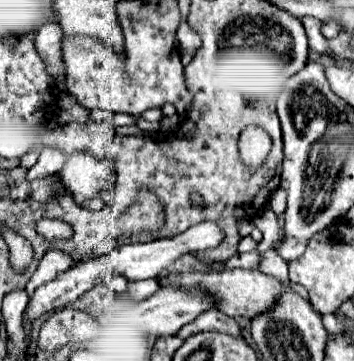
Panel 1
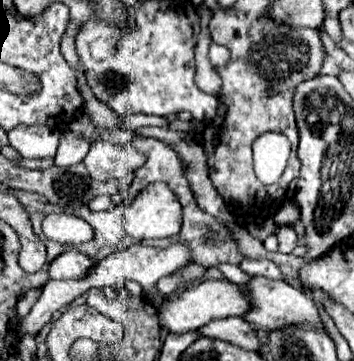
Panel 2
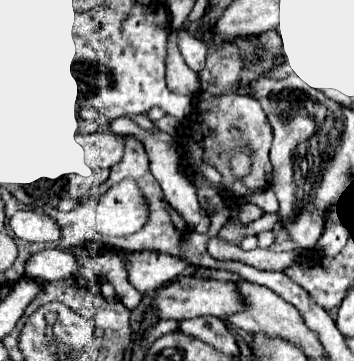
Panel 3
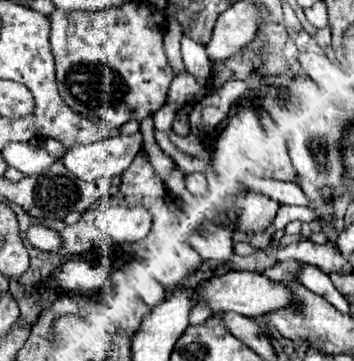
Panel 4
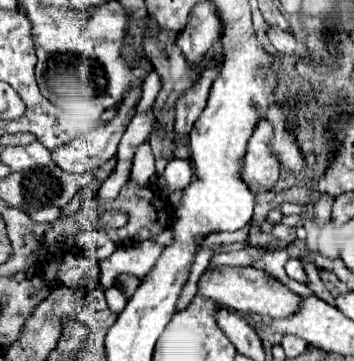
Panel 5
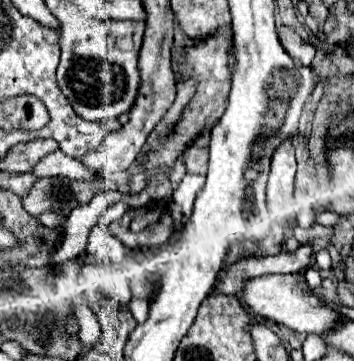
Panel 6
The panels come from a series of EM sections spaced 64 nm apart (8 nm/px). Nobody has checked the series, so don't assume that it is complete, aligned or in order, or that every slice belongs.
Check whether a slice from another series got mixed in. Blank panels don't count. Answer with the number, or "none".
none

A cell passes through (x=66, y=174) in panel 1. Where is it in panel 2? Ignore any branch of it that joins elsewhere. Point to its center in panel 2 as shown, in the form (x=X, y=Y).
(x=106, y=162)

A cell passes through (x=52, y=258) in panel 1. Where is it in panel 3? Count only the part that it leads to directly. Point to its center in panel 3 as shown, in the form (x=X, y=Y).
(x=51, y=266)

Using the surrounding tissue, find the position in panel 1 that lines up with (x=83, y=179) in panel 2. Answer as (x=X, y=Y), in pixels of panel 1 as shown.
(x=67, y=181)

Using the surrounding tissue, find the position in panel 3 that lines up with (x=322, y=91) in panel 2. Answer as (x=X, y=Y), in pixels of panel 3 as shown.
(x=293, y=88)

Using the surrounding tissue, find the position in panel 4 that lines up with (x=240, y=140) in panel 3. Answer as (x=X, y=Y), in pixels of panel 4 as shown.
(x=248, y=143)

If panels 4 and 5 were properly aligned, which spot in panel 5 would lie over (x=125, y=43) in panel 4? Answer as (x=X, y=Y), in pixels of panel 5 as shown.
(x=103, y=34)

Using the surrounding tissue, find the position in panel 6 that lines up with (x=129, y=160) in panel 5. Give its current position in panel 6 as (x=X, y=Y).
(x=146, y=168)

